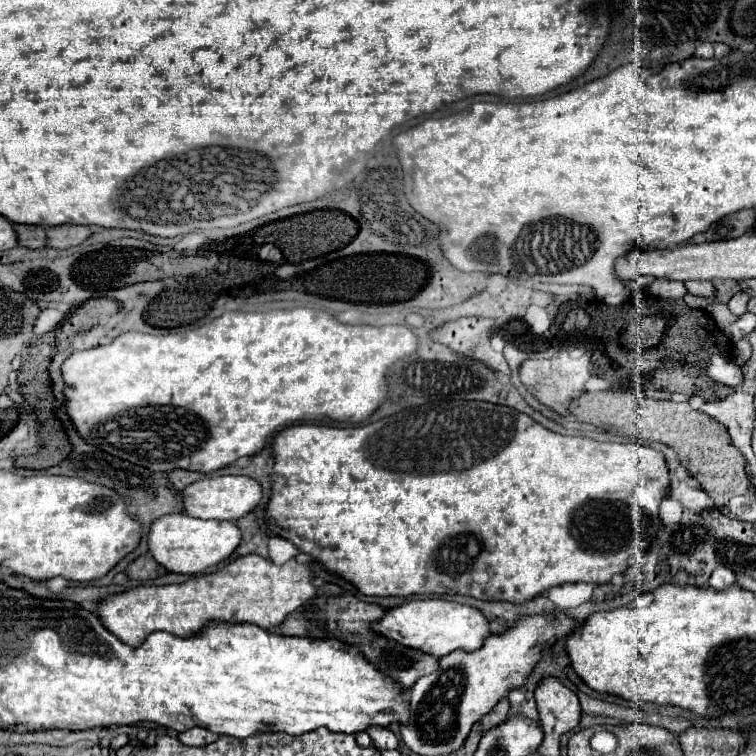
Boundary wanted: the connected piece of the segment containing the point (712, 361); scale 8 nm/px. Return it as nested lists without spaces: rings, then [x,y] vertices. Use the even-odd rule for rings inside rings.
[[[714,353],[708,361],[706,361],[706,375],[718,383],[726,383],[726,385],[738,385],[742,383],[742,369],[726,359],[722,359],[718,353]]]

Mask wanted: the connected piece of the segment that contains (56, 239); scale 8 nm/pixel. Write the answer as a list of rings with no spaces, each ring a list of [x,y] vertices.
[[[58,225],[58,227],[48,227],[46,237],[48,237],[46,239],[48,247],[68,249],[86,241],[90,237],[90,229],[82,225]]]

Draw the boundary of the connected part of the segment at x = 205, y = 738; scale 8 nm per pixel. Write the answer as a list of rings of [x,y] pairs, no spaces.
[[[192,727],[184,733],[178,733],[178,739],[184,743],[184,745],[190,745],[190,747],[204,747],[208,743],[214,743],[220,735],[218,733],[212,733],[208,729],[202,729],[202,727]]]

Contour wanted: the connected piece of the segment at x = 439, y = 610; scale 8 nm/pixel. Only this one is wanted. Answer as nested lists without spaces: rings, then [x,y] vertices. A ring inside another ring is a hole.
[[[412,599],[408,603],[392,607],[378,623],[374,623],[374,629],[378,635],[390,641],[402,643],[404,647],[418,649],[434,657],[444,657],[456,649],[476,651],[490,635],[488,621],[478,609],[444,599]]]

